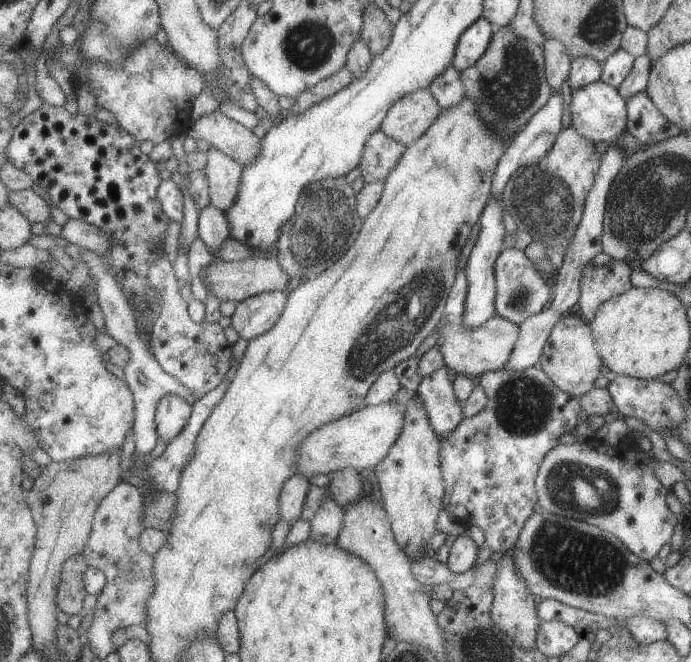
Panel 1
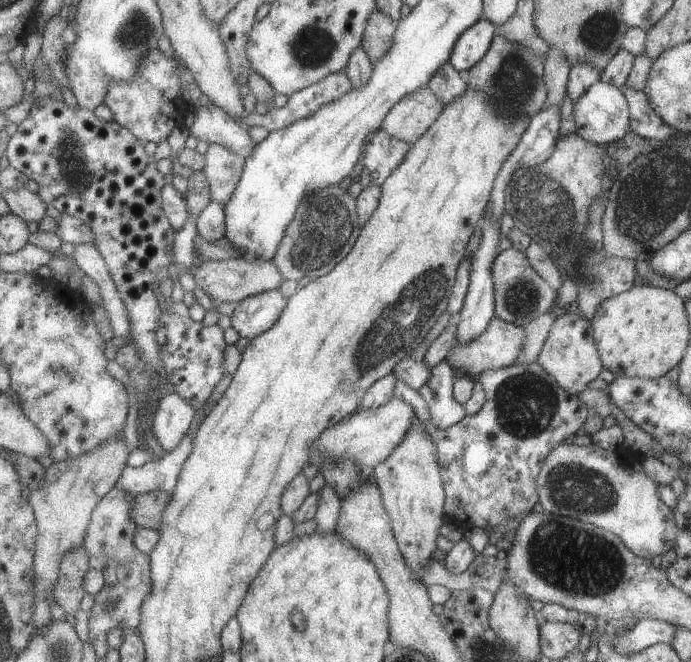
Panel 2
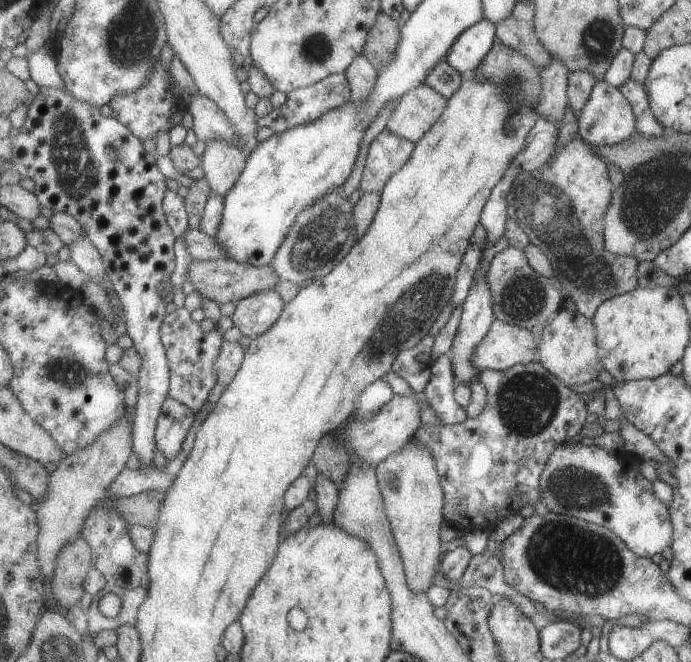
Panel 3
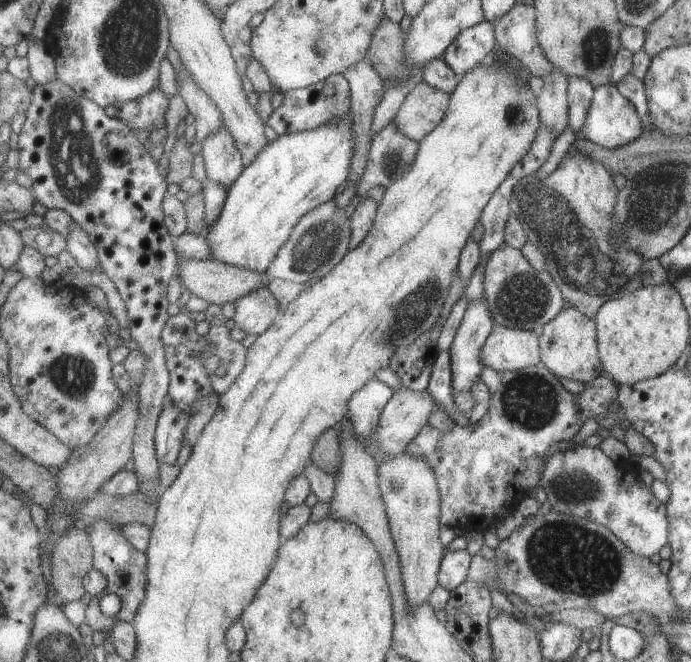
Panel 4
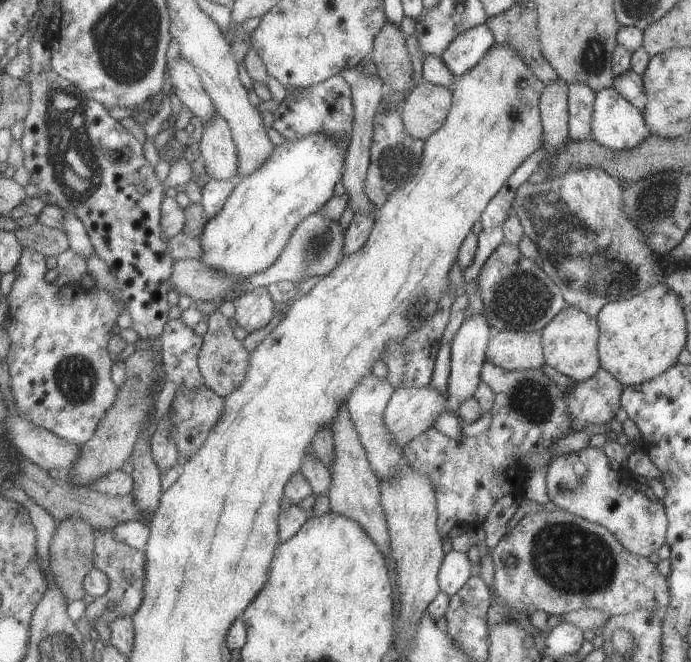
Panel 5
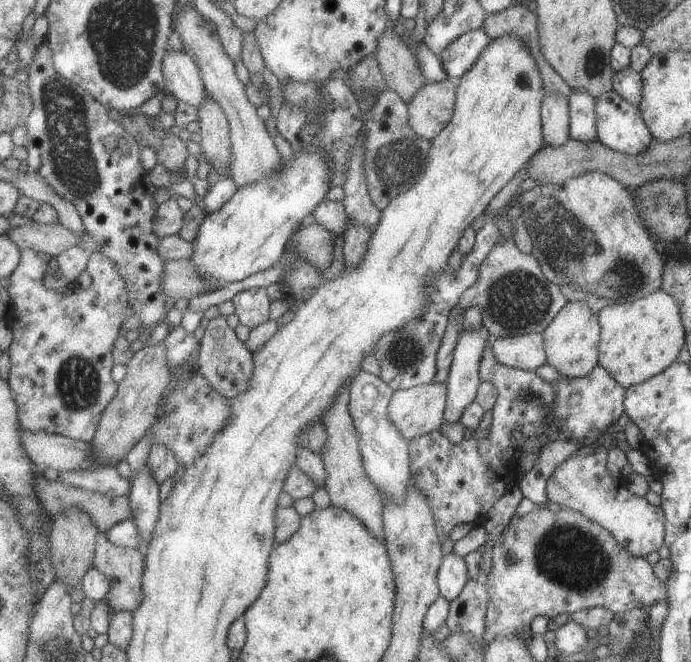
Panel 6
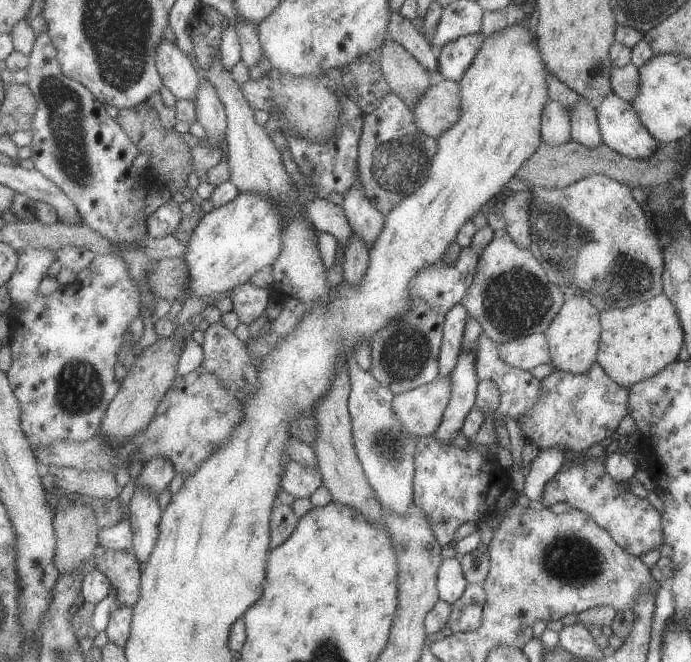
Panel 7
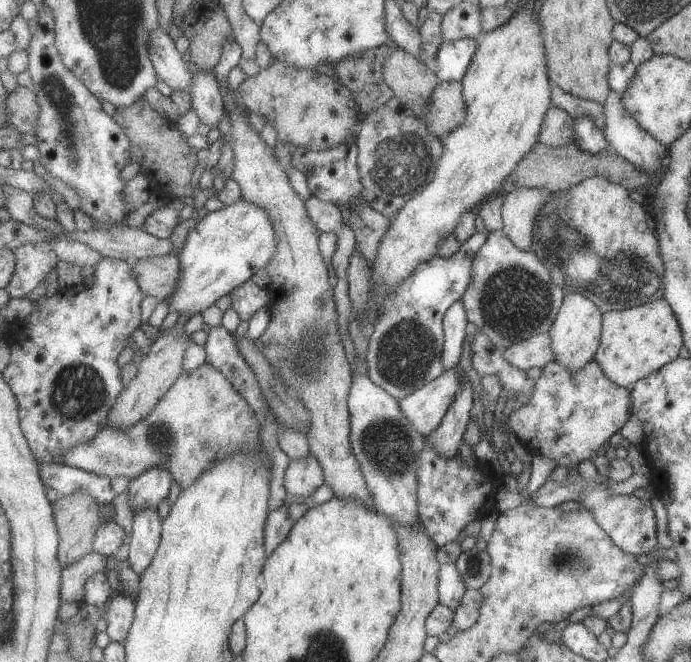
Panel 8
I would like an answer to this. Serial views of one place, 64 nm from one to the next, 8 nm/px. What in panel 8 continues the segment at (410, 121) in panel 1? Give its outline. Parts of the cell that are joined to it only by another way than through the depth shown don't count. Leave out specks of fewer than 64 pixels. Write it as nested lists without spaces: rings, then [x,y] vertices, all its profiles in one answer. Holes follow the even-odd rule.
[[[443,81],[432,92],[428,114],[421,118],[437,138],[455,130],[466,119],[466,104],[460,81]]]

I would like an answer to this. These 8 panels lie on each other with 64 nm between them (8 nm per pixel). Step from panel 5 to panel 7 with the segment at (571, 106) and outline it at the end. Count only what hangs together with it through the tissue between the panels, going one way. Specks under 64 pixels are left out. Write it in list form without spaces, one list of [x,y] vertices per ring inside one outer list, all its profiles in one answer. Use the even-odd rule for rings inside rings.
[[[580,98],[580,102],[569,109],[569,112],[571,140],[590,149],[603,144],[596,121],[596,110],[589,101]]]

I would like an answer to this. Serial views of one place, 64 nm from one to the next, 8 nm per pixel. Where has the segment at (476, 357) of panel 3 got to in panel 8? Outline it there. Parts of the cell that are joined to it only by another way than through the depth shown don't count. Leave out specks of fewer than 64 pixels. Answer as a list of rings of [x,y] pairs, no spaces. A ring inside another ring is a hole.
[[[539,333],[510,344],[501,352],[509,364],[522,371],[533,368],[533,366],[541,368],[554,360],[548,333]]]

